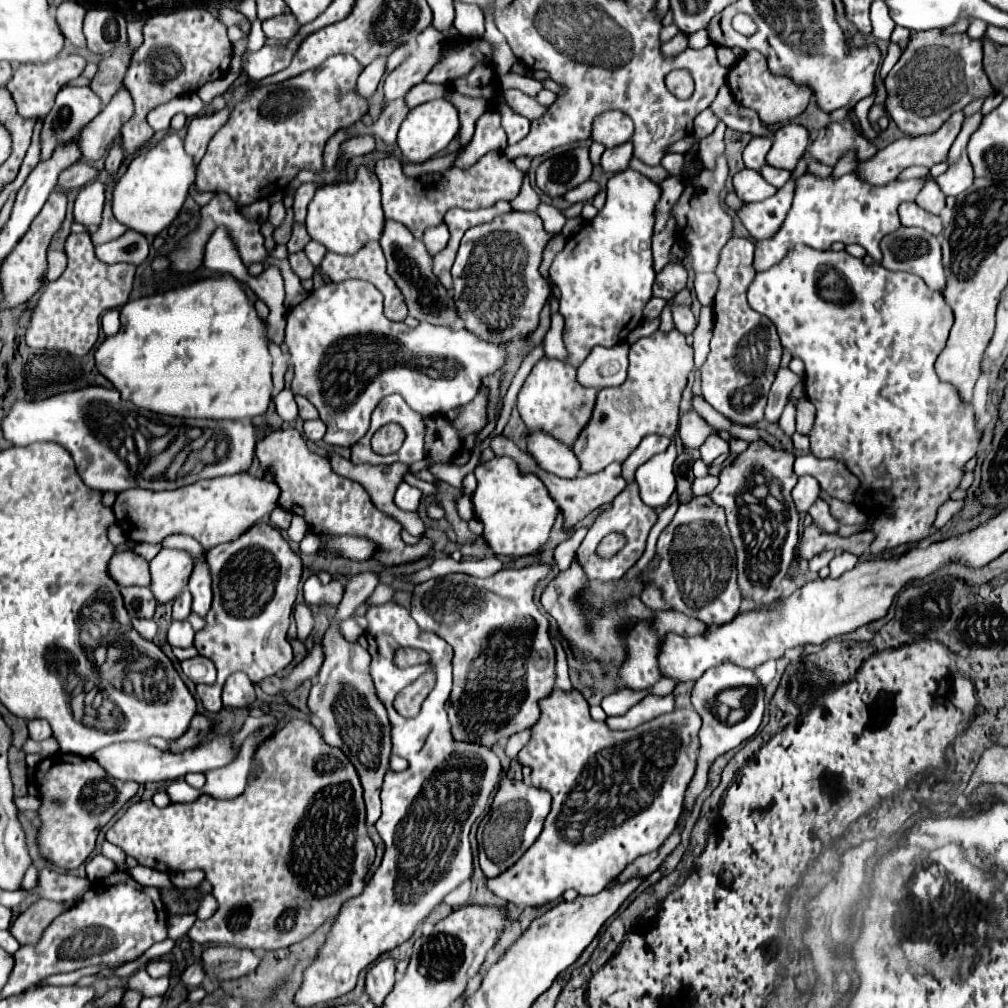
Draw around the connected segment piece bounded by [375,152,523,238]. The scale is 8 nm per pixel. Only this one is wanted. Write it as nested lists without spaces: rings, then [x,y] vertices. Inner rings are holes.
[[[503,152],[485,154],[485,158],[479,158],[479,162],[475,162],[475,166],[467,170],[449,168],[443,174],[435,172],[419,178],[405,176],[401,160],[383,158],[375,164],[375,174],[381,182],[385,216],[403,222],[415,238],[422,238],[425,228],[439,226],[449,208],[457,206],[465,210],[477,210],[477,208],[493,206],[499,200],[511,202],[519,194],[523,182],[523,172],[519,172]]]

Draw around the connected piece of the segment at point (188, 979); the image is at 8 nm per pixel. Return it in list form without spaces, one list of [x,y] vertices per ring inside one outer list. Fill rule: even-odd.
[[[193,962],[185,972],[183,972],[183,984],[185,986],[199,986],[205,978],[205,970],[201,962]]]

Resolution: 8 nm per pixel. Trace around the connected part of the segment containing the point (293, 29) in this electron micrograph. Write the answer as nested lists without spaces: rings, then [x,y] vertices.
[[[293,14],[275,16],[263,22],[263,32],[267,34],[267,38],[275,38],[275,40],[289,40],[293,34],[297,34],[297,30],[299,24],[295,22]]]

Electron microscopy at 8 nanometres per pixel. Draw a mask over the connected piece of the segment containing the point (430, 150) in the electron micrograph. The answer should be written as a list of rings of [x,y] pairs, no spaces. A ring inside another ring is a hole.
[[[439,98],[439,100],[431,100],[431,102],[425,102],[425,104],[409,110],[409,114],[403,120],[399,134],[397,134],[397,146],[401,148],[403,156],[409,162],[425,162],[425,160],[433,158],[437,152],[441,152],[455,138],[457,132],[459,132],[457,108],[449,100]]]

